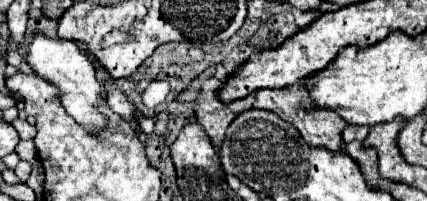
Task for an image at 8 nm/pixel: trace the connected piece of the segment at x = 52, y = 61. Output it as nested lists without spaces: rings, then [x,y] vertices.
[[[36,33],[30,43],[30,51],[26,53],[24,59],[40,77],[44,77],[46,81],[50,81],[52,85],[56,85],[62,91],[60,101],[62,101],[66,113],[70,117],[74,117],[74,121],[84,125],[84,129],[88,129],[88,131],[96,131],[106,125],[106,117],[102,113],[98,113],[98,101],[102,99],[102,95],[100,95],[102,85],[96,81],[94,65],[90,63],[86,53],[78,49],[76,43],[62,41],[62,39],[48,39],[48,37]]]

